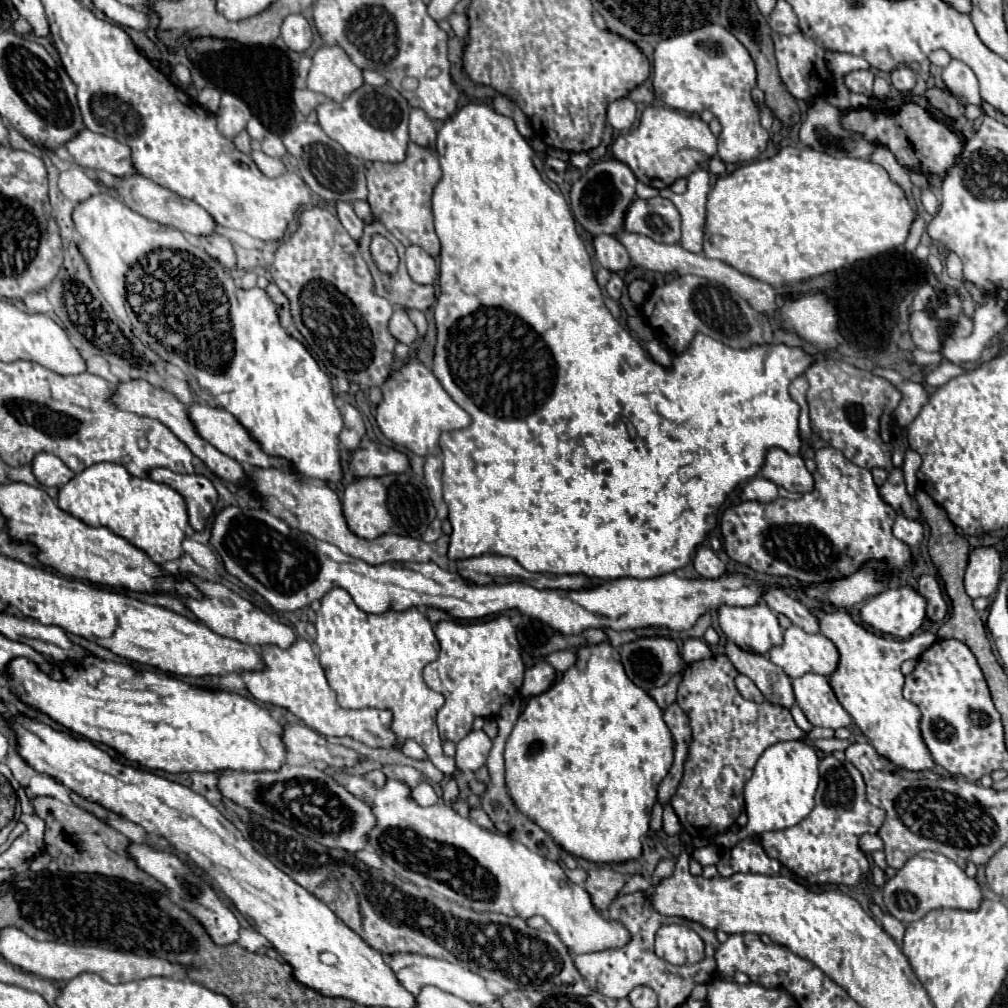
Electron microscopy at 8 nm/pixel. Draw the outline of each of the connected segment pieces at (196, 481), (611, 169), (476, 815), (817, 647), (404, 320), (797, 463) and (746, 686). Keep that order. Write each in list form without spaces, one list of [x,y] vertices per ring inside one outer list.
[[[154,469],[150,471],[150,479],[170,485],[186,499],[190,525],[194,527],[194,531],[202,531],[206,527],[208,519],[214,515],[214,505],[218,503],[218,493],[208,477],[182,475],[170,469]]]
[[[618,159],[598,161],[592,167],[588,167],[588,171],[572,185],[572,191],[570,191],[572,211],[576,219],[582,223],[582,227],[592,235],[600,235],[600,233],[614,235],[616,231],[622,229],[624,213],[630,201],[636,199],[634,187],[636,187],[636,177],[628,165],[624,165]]]
[[[472,806],[470,808],[470,814],[482,828],[490,830],[493,833],[498,833],[491,819],[481,808]]]
[[[796,625],[784,631],[784,643],[768,651],[774,665],[782,667],[790,679],[806,673],[830,675],[838,665],[838,649],[820,633],[806,633]]]
[[[396,309],[394,311],[394,315],[390,317],[390,321],[388,321],[388,329],[390,329],[390,333],[394,335],[394,339],[396,341],[400,341],[400,343],[404,343],[404,345],[410,345],[414,339],[416,339],[416,327],[412,325],[412,321],[408,319],[408,313],[404,311],[404,309]]]
[[[776,447],[766,453],[762,475],[788,491],[806,493],[814,489],[814,477],[806,469],[804,459],[800,455],[790,455]]]
[[[738,675],[738,677],[736,677],[736,687],[738,687],[740,695],[742,695],[744,699],[748,699],[748,701],[754,701],[754,703],[764,703],[764,701],[766,701],[764,695],[760,693],[760,689],[754,685],[754,681],[748,679],[746,675]]]

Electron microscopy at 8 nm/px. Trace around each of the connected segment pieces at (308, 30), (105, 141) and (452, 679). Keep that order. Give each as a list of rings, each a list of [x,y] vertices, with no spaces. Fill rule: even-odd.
[[[288,15],[282,23],[282,39],[290,51],[304,53],[314,41],[314,29],[304,15]]]
[[[82,129],[64,147],[72,155],[72,159],[82,167],[106,171],[116,177],[124,177],[136,171],[130,159],[130,147],[106,135]]]
[[[496,617],[486,623],[472,625],[448,619],[436,625],[436,633],[438,631],[442,649],[438,659],[424,667],[424,681],[430,689],[446,697],[446,703],[436,717],[440,737],[444,741],[450,739],[458,743],[472,731],[472,723],[476,717],[496,717],[500,707],[518,693],[526,667],[520,657],[516,629],[510,625],[508,617]]]

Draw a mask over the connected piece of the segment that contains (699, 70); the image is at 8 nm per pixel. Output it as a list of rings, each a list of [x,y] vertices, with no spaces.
[[[706,25],[696,31],[670,37],[656,45],[654,51],[654,91],[664,101],[664,105],[672,109],[680,109],[686,113],[698,113],[698,111],[712,111],[714,117],[722,125],[722,133],[718,137],[718,157],[724,163],[744,163],[754,161],[768,145],[769,132],[760,123],[759,108],[752,101],[752,87],[756,87],[756,68],[750,53],[742,43],[726,31],[722,25]]]

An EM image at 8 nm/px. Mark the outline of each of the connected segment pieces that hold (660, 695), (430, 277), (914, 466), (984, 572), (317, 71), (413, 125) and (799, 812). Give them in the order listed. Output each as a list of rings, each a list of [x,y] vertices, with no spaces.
[[[674,675],[674,677],[670,679],[670,683],[666,683],[664,687],[656,687],[654,691],[648,691],[648,693],[654,697],[654,701],[658,703],[660,709],[666,709],[670,703],[676,701],[678,683],[680,683],[680,675]]]
[[[418,245],[406,247],[406,267],[408,267],[410,277],[420,285],[434,283],[438,275],[436,261],[430,255],[426,255],[426,251],[422,251],[422,247]]]
[[[906,451],[906,457],[904,457],[904,465],[902,465],[902,471],[904,471],[904,479],[906,479],[906,487],[908,487],[908,495],[914,497],[916,493],[916,487],[918,487],[918,481],[916,481],[916,471],[920,467],[922,459],[916,451]]]
[[[990,545],[972,549],[964,575],[966,593],[972,599],[990,597],[1000,583],[1000,575],[1002,575],[1002,555],[998,553],[996,547]]]
[[[322,45],[312,57],[306,87],[334,101],[344,101],[364,83],[362,71],[338,45]]]
[[[414,107],[410,111],[408,131],[410,131],[410,139],[414,143],[424,145],[424,147],[436,147],[436,127],[434,127],[432,119],[428,119],[422,109]]]
[[[782,741],[768,747],[756,767],[752,777],[744,787],[744,801],[746,801],[746,815],[748,823],[738,833],[726,831],[715,837],[715,844],[726,850],[731,849],[738,841],[752,833],[766,833],[776,829],[786,829],[800,823],[814,807],[814,793],[820,781],[818,775],[818,753],[812,745],[804,741]]]

